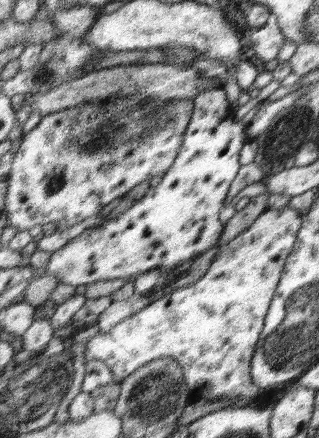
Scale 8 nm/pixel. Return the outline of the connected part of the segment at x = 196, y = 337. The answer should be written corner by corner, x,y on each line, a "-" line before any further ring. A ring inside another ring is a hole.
288,206
280,210
264,211
248,230
244,230
230,244
219,249
211,267
196,284
178,288
174,293
156,300
144,311
119,323
111,333
98,332
87,342
87,361
99,359
106,362
122,383
151,361
161,357
173,357
183,365
187,385
192,391
197,388
200,391
199,400
240,398
241,401
249,402
258,397
263,389
252,383
250,362
285,261
294,248
298,231
303,226
303,218
300,215
300,211

